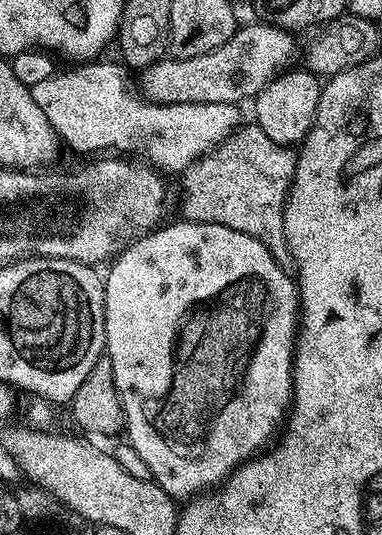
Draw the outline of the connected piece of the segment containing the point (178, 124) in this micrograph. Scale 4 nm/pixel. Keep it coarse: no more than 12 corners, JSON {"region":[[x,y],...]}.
{"region":[[122,63],[30,88],[75,152],[179,174],[241,127],[225,102],[139,97]]}

